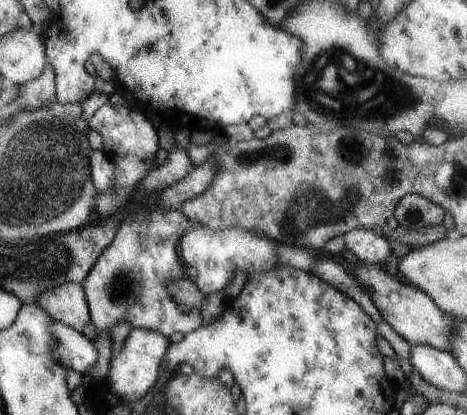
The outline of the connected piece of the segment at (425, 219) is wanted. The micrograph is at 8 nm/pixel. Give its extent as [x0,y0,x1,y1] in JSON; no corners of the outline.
[393,194,445,230]

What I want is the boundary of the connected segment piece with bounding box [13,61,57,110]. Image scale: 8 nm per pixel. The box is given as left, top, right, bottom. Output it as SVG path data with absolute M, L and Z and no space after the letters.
M46 62L44 72L39 78L30 83L19 86L18 99L14 103L13 109L30 110L30 108L40 108L44 104L50 104L54 98L57 98L55 88L55 73L50 62Z

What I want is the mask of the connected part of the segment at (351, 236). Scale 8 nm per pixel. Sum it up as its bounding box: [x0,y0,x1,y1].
[342,229,394,265]

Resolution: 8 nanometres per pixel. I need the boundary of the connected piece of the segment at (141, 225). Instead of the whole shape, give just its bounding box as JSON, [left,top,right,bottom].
[83,204,205,337]

